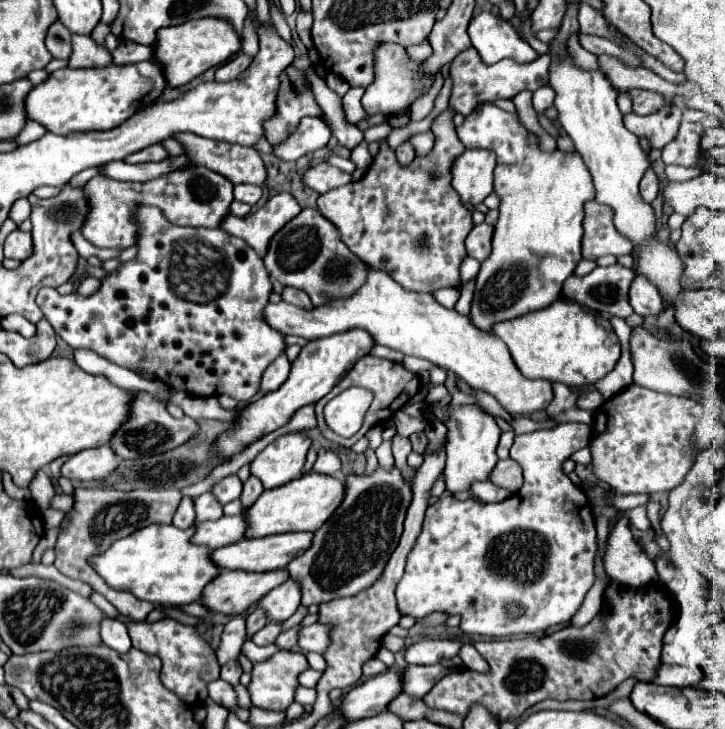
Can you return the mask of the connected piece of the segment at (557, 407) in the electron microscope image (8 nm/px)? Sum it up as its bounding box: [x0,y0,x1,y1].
[546,383,594,425]

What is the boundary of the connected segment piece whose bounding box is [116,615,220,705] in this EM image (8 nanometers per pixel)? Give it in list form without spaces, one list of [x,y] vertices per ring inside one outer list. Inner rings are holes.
[[[118,615],[116,619],[120,619],[128,627],[128,635],[136,649],[158,655],[162,659],[160,679],[162,679],[164,687],[174,691],[188,705],[208,699],[206,685],[212,679],[218,679],[220,667],[218,667],[214,649],[210,645],[206,645],[206,641],[198,635],[198,631],[192,625],[182,625],[174,619],[162,619],[156,623],[146,623],[146,621],[136,623],[136,621],[126,619],[126,615]]]

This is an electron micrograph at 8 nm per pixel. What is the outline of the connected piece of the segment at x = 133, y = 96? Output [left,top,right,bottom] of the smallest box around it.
[26,61,166,135]

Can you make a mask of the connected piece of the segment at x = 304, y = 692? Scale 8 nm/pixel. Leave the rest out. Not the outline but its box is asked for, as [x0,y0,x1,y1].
[295,686,317,705]

